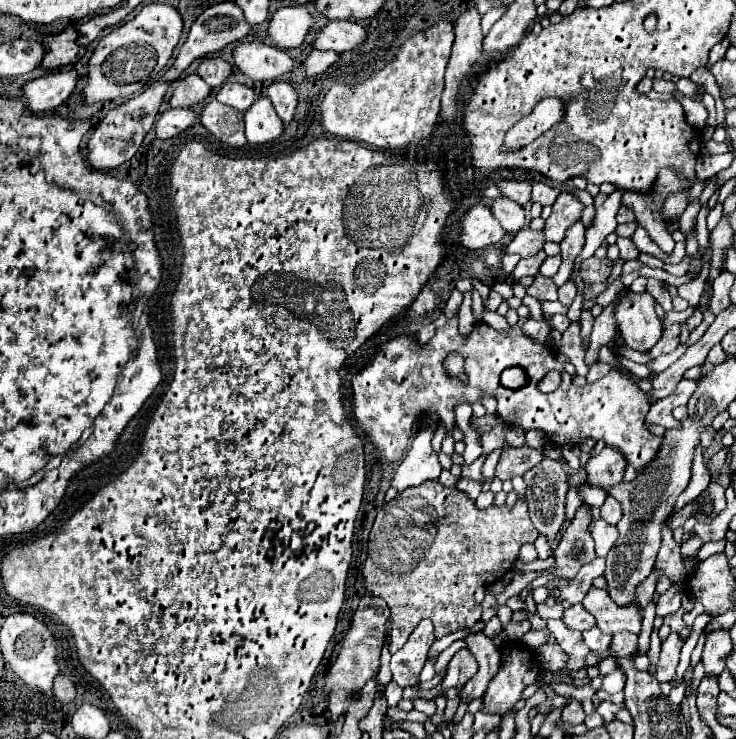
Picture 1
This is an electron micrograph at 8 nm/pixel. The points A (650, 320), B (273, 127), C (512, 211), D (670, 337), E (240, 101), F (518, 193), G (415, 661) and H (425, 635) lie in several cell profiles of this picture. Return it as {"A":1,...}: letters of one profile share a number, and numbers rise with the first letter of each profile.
{"A":1,"B":2,"C":3,"D":4,"E":5,"F":6,"G":7,"H":7}

